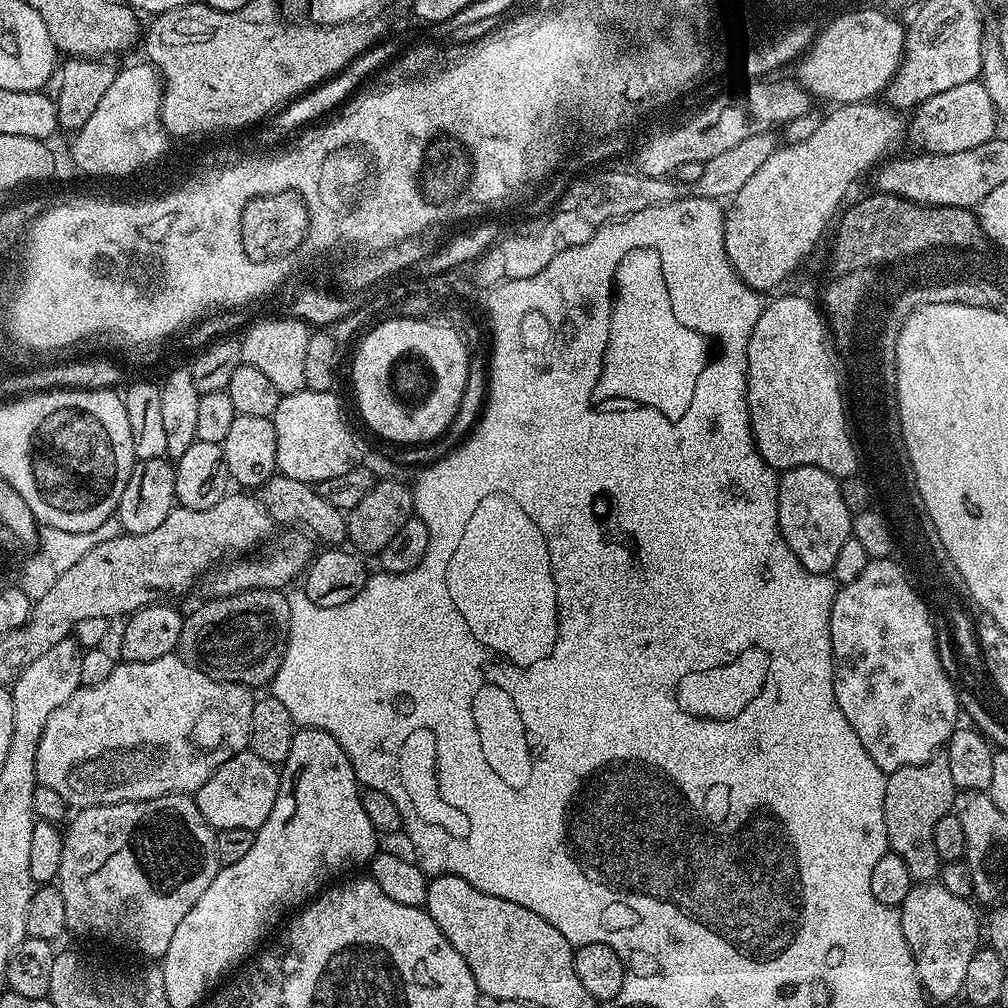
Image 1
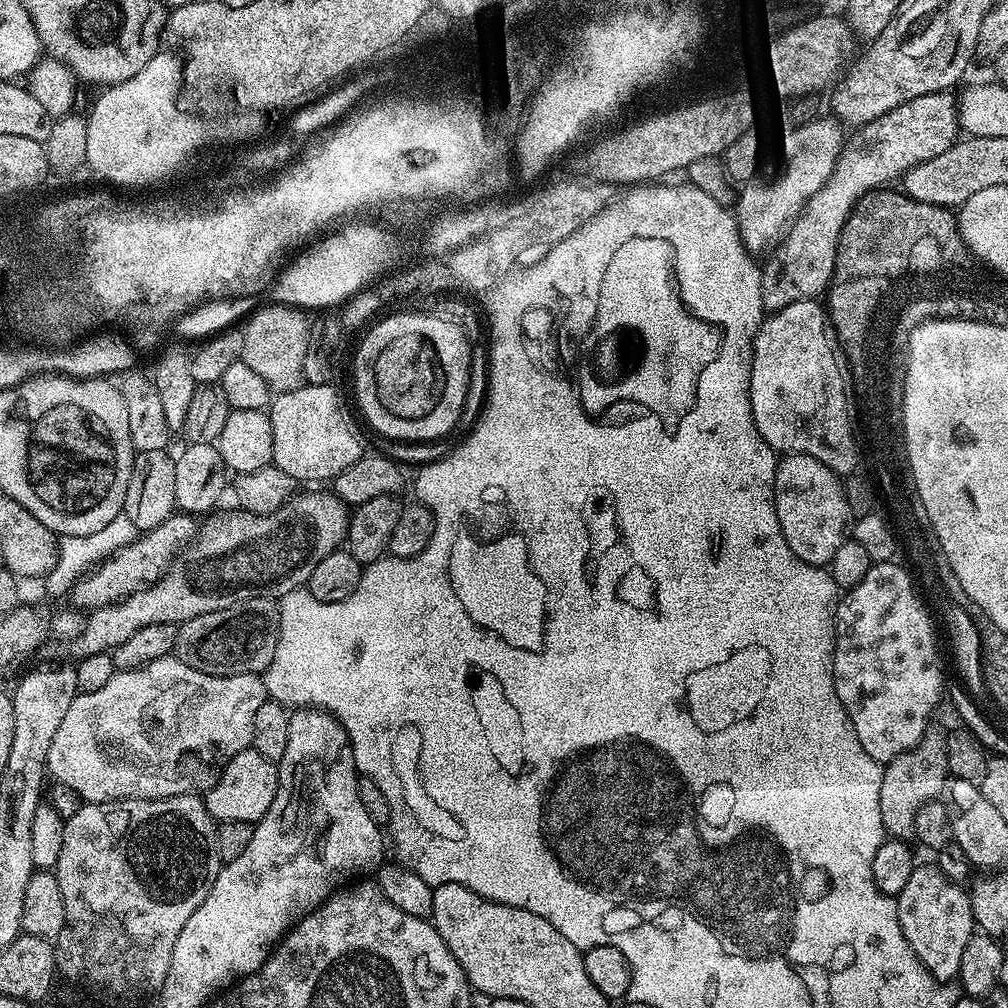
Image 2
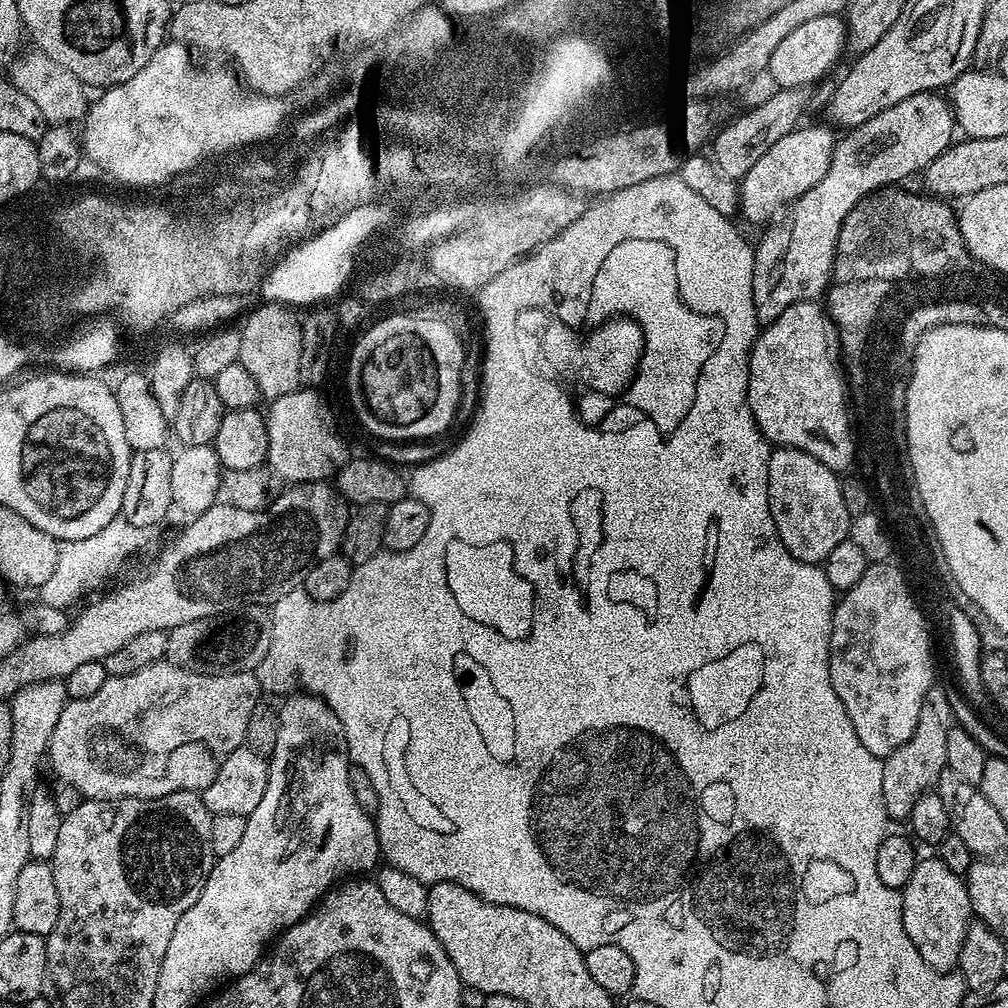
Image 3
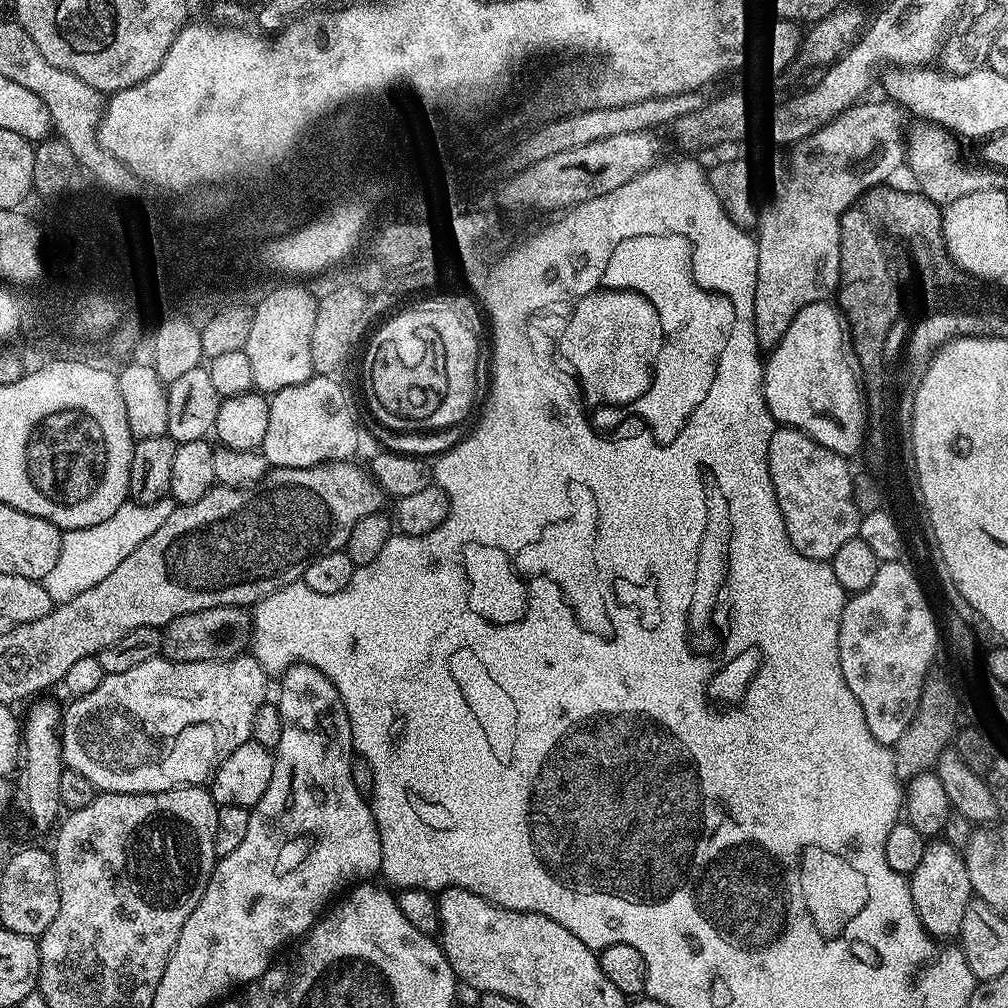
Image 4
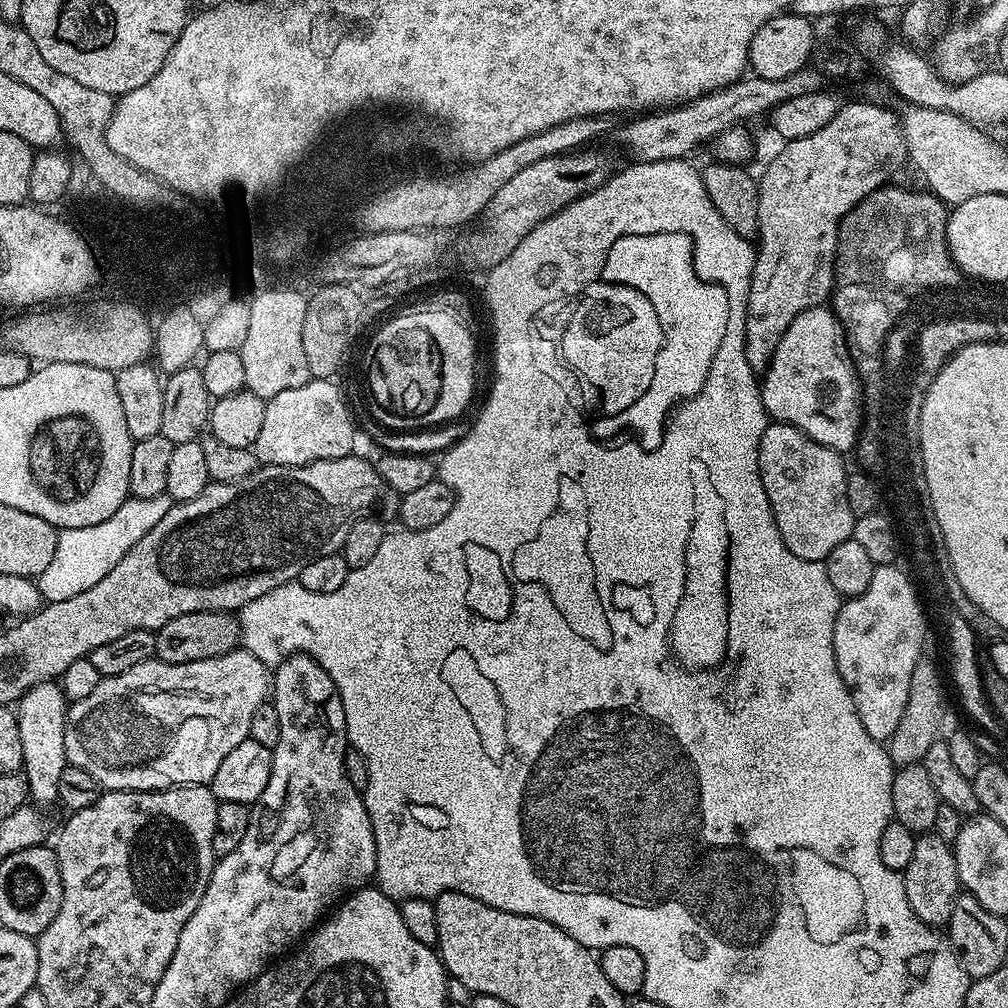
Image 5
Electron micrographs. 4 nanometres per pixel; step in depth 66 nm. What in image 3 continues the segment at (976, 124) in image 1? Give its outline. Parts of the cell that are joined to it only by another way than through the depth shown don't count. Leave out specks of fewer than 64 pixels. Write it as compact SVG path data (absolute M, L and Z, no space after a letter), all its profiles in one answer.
M919 92L862 122L856 128L847 129L844 137L835 141L826 174L810 190L793 200L790 207L775 222L763 229L764 237L754 248L754 304L756 319L771 322L790 306L803 300L819 301L828 292L833 283L836 243L843 220L864 196L880 188L899 185L907 176L923 173L938 154L942 154L953 143L954 113L949 101L936 92Z

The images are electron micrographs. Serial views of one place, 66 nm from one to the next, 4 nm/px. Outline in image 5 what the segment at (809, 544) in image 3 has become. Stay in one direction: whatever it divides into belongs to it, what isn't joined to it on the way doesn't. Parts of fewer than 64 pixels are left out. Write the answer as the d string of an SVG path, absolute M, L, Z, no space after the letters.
M769 423L768 429L762 434L760 477L766 490L766 498L770 498L772 513L782 534L782 542L790 546L790 554L823 562L827 560L830 550L834 550L834 546L842 546L842 542L853 539L852 528L857 517L850 510L850 502L846 498L850 472L849 469L844 469L844 460L845 457L841 453L814 442L814 438L789 424Z

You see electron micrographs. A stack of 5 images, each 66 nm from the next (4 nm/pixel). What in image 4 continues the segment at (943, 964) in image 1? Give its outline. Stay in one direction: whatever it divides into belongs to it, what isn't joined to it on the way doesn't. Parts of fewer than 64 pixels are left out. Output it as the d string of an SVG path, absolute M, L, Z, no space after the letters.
M947 842L925 843L922 862L918 862L918 866L912 872L910 887L915 915L924 932L932 938L934 936L959 937L962 914L966 914L974 896L963 855Z

